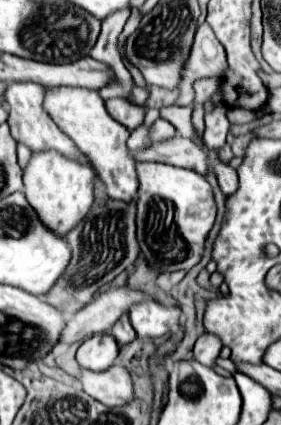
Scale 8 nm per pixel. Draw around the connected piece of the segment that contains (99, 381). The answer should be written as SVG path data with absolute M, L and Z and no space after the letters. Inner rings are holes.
M112 366L104 372L82 370L82 386L104 406L124 406L134 396L134 380L124 366Z

